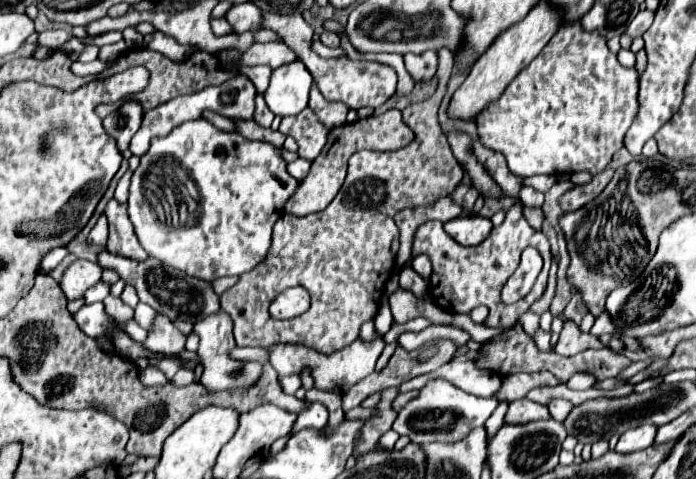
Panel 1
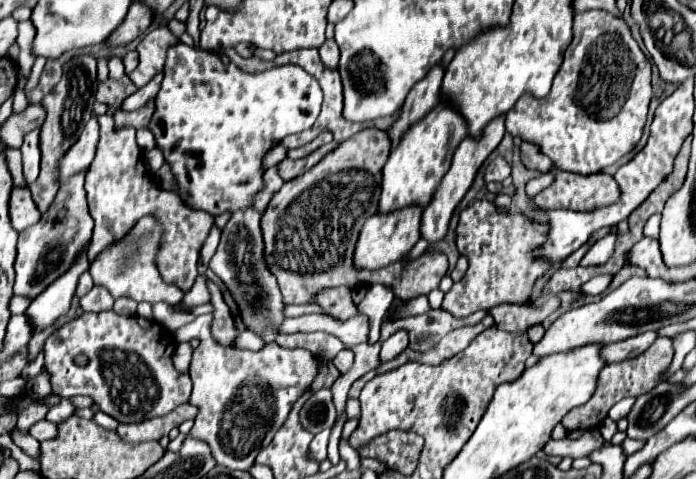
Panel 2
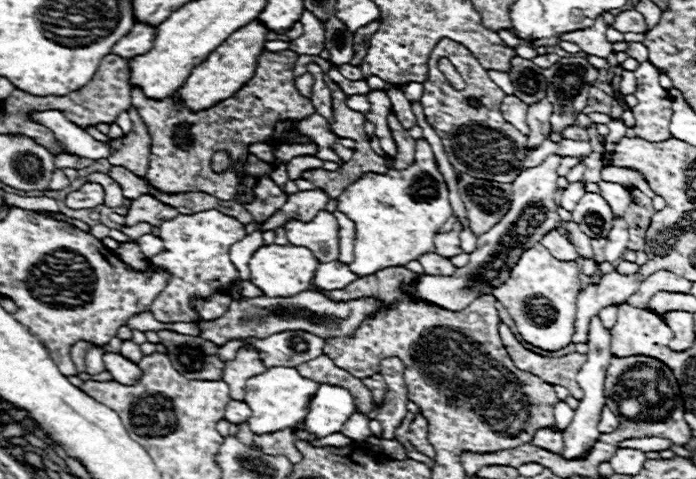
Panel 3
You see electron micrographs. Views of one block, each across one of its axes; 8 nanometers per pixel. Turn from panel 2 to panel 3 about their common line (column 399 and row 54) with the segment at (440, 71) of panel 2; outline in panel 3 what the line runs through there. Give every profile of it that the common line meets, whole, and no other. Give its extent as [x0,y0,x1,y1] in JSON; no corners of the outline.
[112,24,158,58]

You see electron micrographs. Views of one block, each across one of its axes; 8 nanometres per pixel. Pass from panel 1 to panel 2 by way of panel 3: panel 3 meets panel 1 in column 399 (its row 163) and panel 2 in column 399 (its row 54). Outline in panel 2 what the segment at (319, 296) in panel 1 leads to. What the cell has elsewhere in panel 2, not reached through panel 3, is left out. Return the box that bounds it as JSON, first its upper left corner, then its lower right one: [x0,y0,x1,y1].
[260,128,448,304]

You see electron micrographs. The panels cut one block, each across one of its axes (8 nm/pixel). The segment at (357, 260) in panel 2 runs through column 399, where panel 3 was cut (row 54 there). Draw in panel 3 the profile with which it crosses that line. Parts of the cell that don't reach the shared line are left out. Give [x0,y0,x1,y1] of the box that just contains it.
[178,20,268,110]

